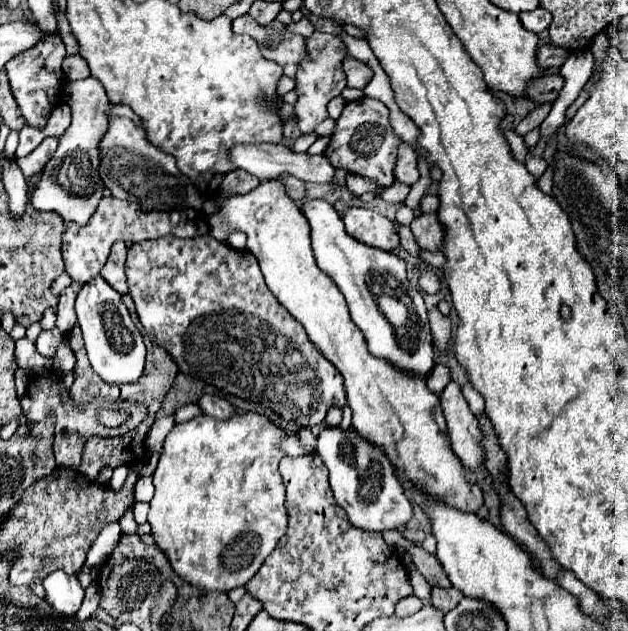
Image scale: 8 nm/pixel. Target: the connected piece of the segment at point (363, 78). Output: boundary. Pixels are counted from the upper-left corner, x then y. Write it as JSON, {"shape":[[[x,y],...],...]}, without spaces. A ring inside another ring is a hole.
{"shape":[[[345,57],[343,61],[343,69],[347,75],[347,87],[355,87],[355,89],[365,89],[365,85],[371,81],[373,71],[367,67],[367,63],[357,61],[353,57]]]}

